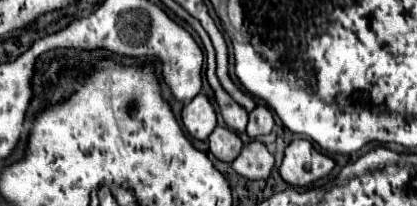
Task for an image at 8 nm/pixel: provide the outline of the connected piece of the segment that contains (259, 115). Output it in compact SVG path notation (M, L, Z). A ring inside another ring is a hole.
M258 105L252 113L250 113L250 121L248 121L248 129L246 133L256 139L260 135L268 135L274 127L274 117L272 111L266 105Z

